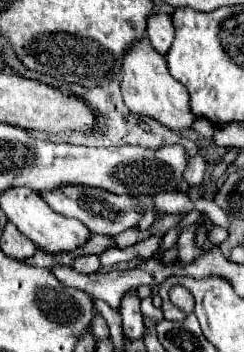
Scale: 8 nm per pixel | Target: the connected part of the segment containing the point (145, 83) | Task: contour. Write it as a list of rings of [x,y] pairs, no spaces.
[[[141,38],[133,42],[125,54],[123,54],[123,64],[121,64],[123,80],[121,80],[121,96],[125,106],[135,112],[143,114],[149,118],[155,118],[167,128],[173,130],[183,130],[191,128],[195,122],[195,116],[189,110],[189,94],[187,90],[167,72],[167,62],[165,56],[161,56],[147,38]]]

